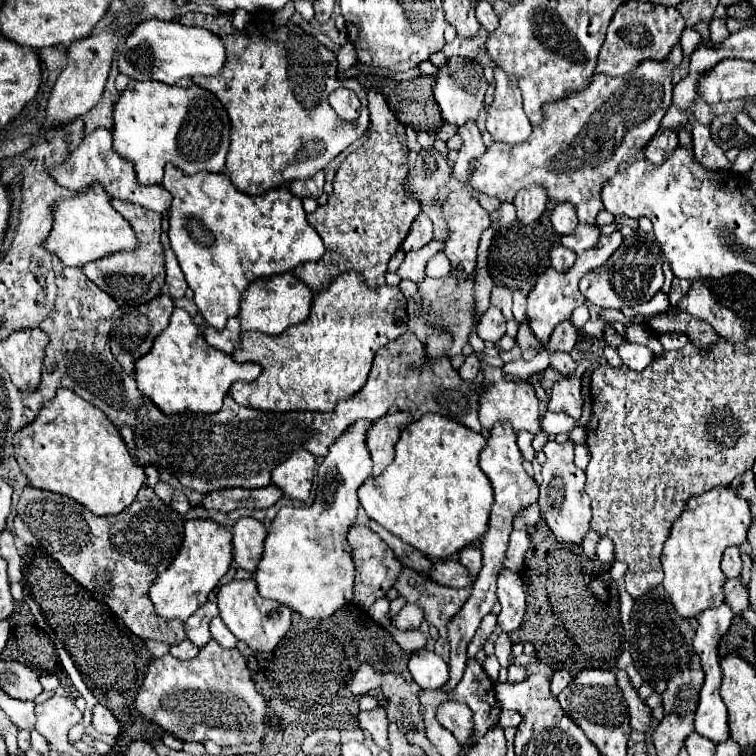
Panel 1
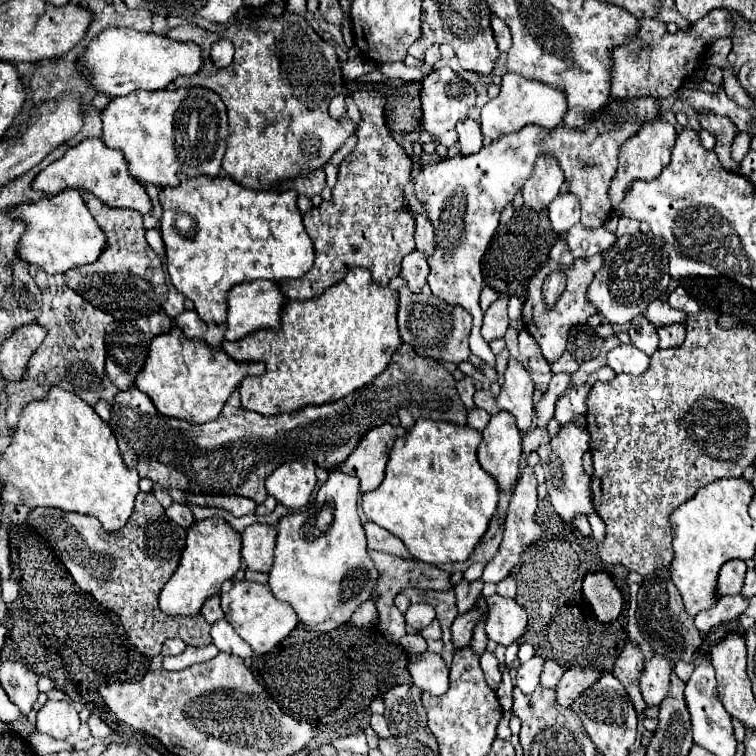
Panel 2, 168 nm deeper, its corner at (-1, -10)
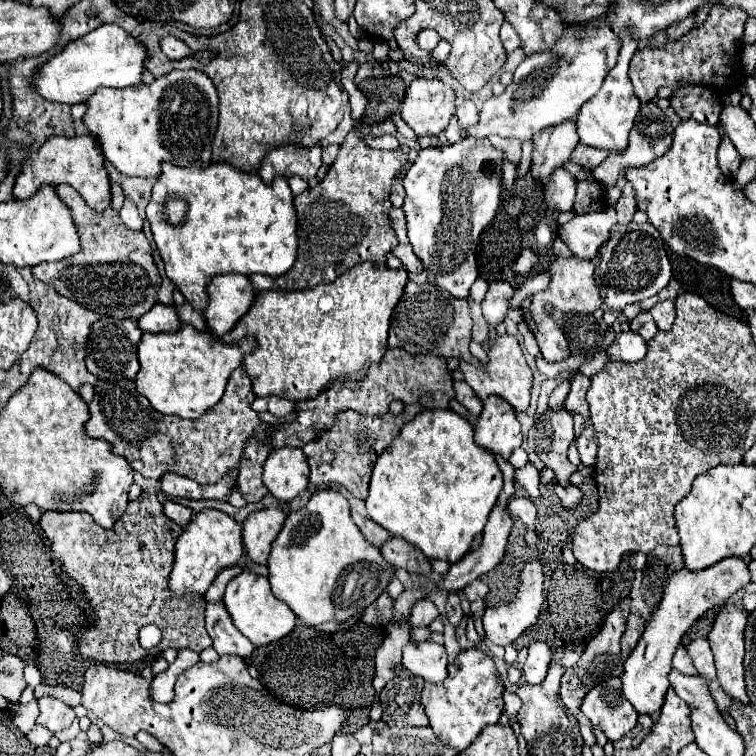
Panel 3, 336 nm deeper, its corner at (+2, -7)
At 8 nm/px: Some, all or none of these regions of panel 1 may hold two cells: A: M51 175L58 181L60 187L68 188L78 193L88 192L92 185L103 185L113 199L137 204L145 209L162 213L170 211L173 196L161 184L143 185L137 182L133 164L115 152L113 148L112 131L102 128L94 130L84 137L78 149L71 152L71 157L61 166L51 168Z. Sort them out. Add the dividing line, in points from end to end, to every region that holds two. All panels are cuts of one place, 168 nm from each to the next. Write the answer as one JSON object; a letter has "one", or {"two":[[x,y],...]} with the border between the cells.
{"A":"one"}

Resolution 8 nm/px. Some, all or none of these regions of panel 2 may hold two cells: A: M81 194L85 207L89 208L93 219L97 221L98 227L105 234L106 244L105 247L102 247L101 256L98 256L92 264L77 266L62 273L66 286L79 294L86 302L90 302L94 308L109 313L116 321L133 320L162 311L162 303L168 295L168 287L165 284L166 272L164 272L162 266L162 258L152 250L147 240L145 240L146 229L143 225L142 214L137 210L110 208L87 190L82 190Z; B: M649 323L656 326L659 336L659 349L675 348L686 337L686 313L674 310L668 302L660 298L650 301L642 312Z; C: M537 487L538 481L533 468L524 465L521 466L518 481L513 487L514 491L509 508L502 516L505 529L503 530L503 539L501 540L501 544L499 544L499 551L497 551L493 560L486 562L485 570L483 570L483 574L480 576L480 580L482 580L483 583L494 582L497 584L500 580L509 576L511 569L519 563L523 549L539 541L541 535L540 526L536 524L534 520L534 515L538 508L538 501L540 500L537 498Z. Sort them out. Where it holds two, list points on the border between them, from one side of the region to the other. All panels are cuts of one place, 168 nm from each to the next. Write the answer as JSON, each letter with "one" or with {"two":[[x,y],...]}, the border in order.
{"A":"one","B":{"two":[[683,322],[674,321],[656,327]]},"C":"one"}

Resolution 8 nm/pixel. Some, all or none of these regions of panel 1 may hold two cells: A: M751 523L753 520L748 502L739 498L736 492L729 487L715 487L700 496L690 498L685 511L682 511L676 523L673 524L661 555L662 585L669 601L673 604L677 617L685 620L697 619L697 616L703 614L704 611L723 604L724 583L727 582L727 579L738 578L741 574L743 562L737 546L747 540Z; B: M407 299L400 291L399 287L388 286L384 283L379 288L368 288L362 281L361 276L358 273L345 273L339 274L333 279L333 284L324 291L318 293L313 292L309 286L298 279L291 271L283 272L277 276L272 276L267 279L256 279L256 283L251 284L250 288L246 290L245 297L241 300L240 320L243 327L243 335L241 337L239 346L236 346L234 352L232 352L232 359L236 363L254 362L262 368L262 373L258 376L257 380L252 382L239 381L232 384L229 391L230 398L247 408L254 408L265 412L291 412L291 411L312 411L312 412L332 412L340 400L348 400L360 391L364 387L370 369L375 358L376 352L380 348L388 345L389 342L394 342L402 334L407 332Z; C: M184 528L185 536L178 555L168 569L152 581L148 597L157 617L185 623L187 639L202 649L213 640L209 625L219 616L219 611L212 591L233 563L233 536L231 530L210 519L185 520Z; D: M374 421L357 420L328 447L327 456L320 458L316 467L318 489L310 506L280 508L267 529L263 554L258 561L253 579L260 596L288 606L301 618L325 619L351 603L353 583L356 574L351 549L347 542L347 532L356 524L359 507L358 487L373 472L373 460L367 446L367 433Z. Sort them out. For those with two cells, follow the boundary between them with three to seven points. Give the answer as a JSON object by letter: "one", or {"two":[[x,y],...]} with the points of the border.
{"A":{"two":[[737,545],[731,544],[721,555],[720,568],[727,578]]},"B":{"two":[[315,293],[305,321],[293,324],[277,334],[256,330],[244,332]]},"C":{"two":[[212,595],[208,601],[200,606],[184,622]]},"D":"one"}

